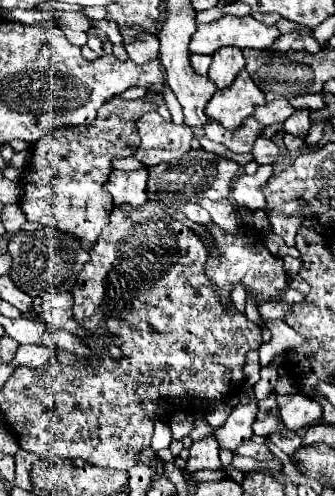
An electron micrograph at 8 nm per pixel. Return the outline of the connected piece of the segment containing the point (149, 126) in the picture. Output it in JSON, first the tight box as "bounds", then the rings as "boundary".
{"bounds":[135,110,193,166],"boundary":[[[155,110],[137,120],[137,130],[141,144],[135,152],[135,158],[145,166],[171,162],[173,158],[179,158],[191,150],[193,130],[183,124],[165,122]]]}

